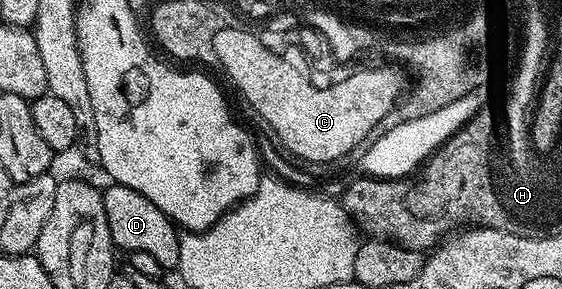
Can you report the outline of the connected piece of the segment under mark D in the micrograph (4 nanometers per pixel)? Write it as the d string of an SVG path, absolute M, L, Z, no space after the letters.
M108 184L108 187L103 187L102 193L106 208L106 224L110 228L113 247L120 252L150 252L150 256L158 260L161 271L175 271L180 234L174 223L157 206L150 204L150 200L142 196L142 192L134 192L134 188Z

